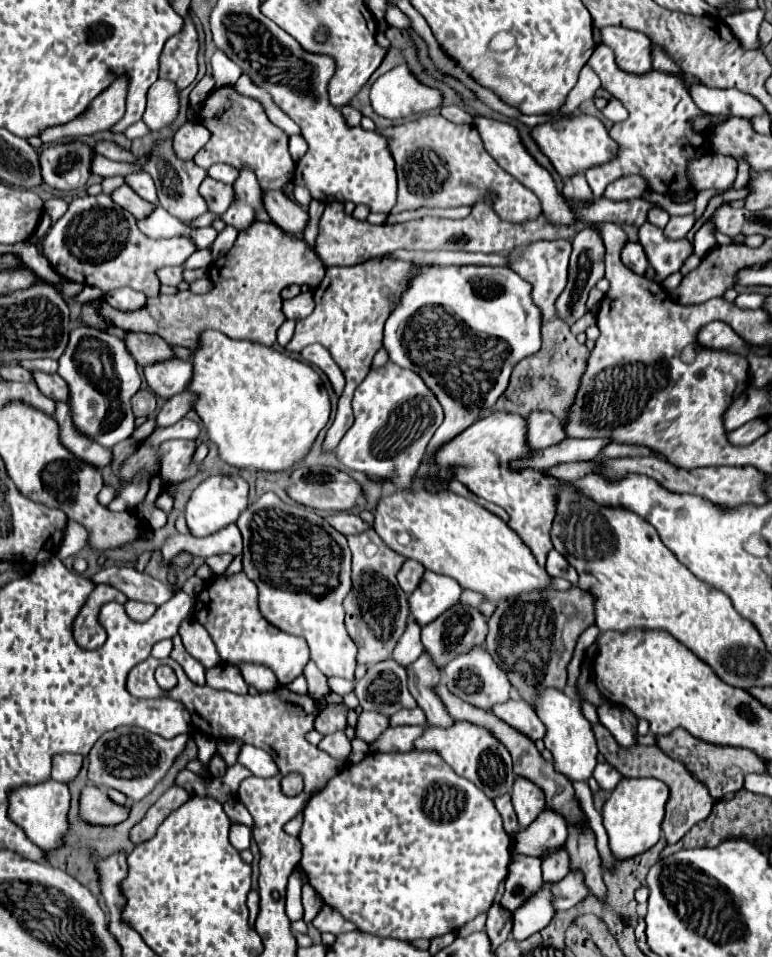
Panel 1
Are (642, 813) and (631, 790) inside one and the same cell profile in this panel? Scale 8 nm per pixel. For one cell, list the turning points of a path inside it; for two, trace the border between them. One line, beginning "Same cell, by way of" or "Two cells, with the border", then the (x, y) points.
Same cell, by way of (638, 803)

